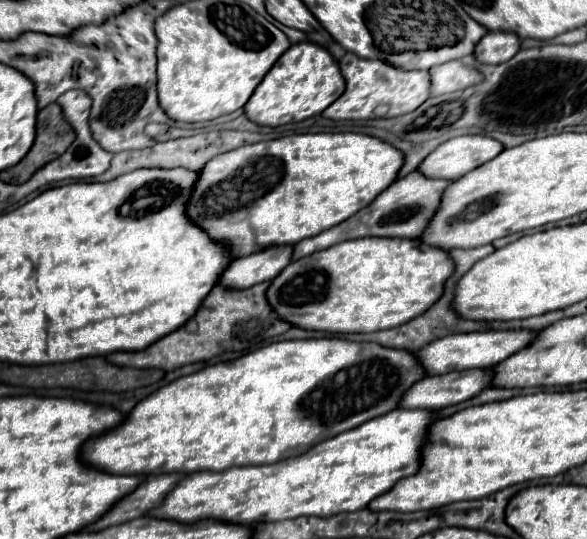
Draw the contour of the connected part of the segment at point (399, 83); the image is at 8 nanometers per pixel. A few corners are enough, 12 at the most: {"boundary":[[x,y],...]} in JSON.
{"boundary":[[354,53],[340,59],[346,91],[332,121],[390,117],[430,97],[428,71],[404,71]]}

